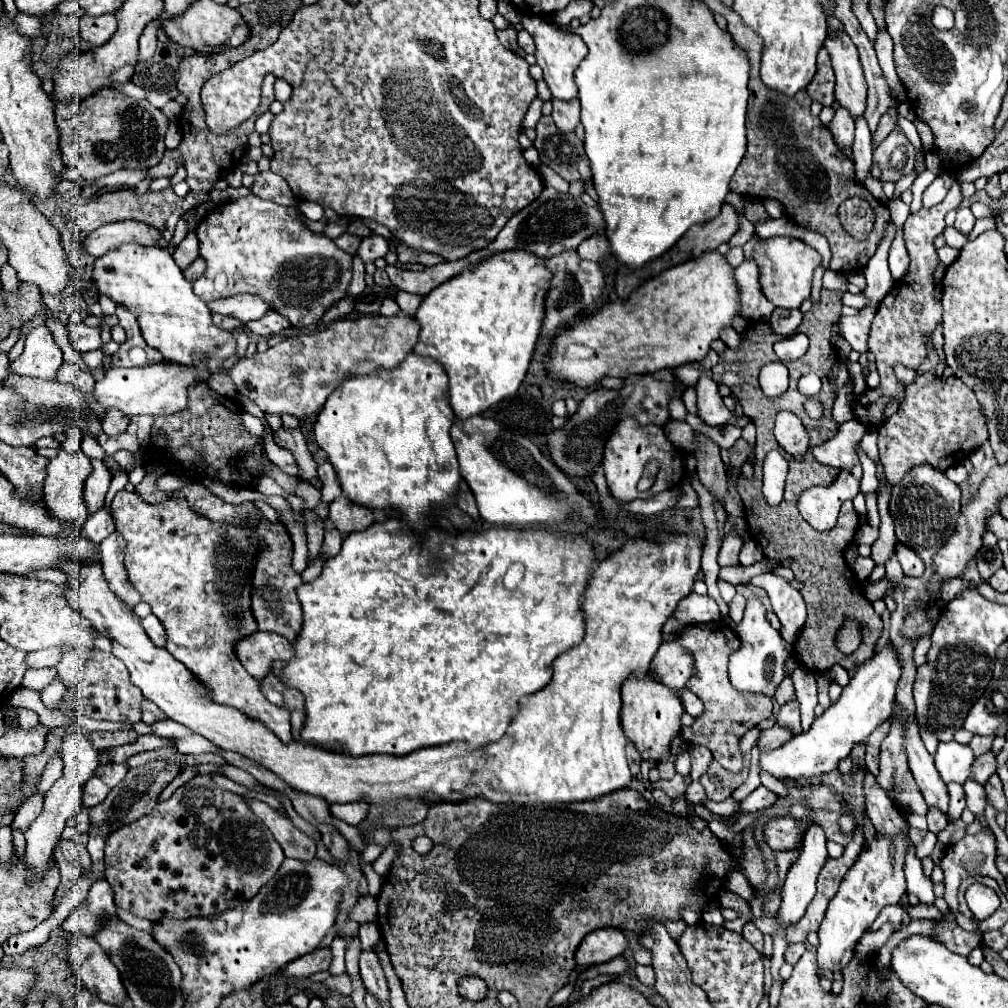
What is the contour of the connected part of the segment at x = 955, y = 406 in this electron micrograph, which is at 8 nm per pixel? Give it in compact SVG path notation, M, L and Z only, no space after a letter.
M930 372L918 374L916 380L906 386L902 404L904 406L878 428L880 462L884 466L884 472L886 472L886 478L890 484L898 484L904 478L904 474L912 466L918 466L918 464L932 464L934 468L940 468L940 470L960 464L988 440L988 418L984 416L976 394L958 378L942 380Z

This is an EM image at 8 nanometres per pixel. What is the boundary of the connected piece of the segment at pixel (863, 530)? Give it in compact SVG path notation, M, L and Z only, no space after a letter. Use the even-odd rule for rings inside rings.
M864 524L864 526L858 528L854 536L854 543L856 546L861 544L871 546L876 538L878 538L878 528L874 528L874 526L870 526L870 524Z

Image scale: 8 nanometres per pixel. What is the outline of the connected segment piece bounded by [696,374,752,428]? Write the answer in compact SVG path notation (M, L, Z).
M702 374L696 382L696 396L698 396L698 414L708 426L724 426L732 422L734 426L744 428L752 420L748 416L734 418L732 412L722 404L722 396L718 394L718 384Z

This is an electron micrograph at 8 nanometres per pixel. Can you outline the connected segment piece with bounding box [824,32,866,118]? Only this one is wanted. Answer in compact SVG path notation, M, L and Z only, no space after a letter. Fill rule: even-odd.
M846 32L840 36L840 40L826 40L824 46L834 64L838 104L846 108L852 118L862 116L866 110L866 80L856 46Z

